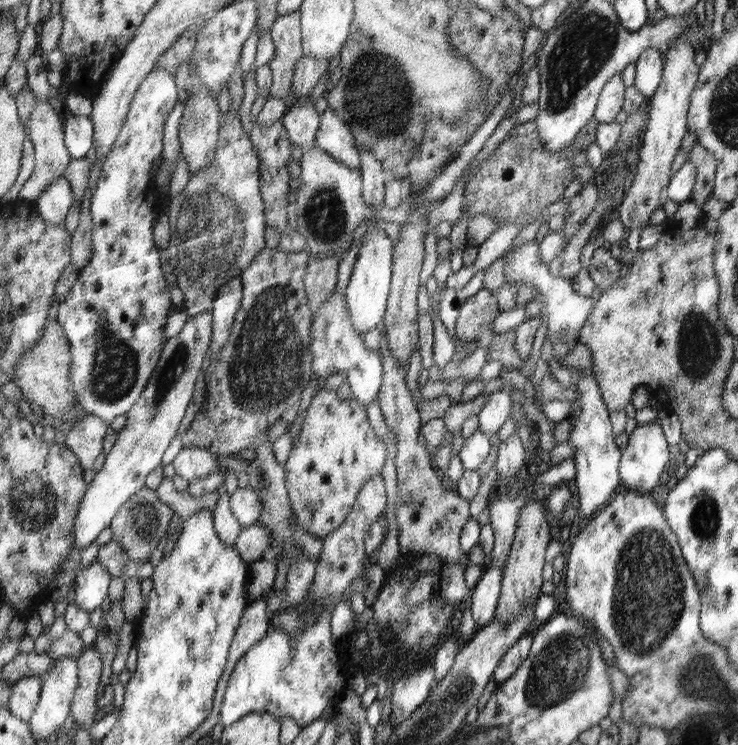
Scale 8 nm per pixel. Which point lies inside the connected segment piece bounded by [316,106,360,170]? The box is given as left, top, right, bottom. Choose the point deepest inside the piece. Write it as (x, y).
(335, 137)

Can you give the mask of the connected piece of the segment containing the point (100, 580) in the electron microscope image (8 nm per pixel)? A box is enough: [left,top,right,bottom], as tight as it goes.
[74,561,112,613]

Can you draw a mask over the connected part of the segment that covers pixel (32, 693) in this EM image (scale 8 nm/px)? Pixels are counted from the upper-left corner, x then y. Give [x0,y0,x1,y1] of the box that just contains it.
[7,676,41,722]

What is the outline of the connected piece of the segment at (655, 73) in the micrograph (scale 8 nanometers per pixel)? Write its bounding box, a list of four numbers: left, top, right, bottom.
[633,47,663,99]

